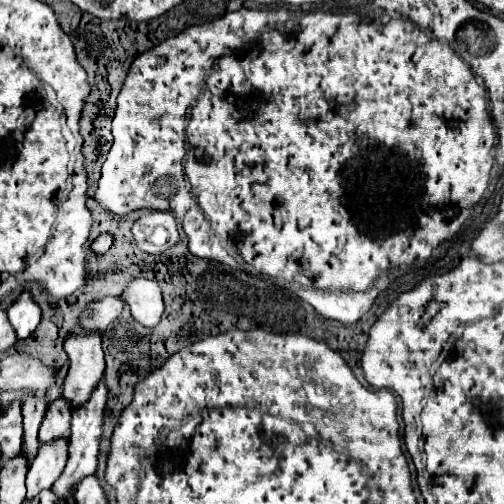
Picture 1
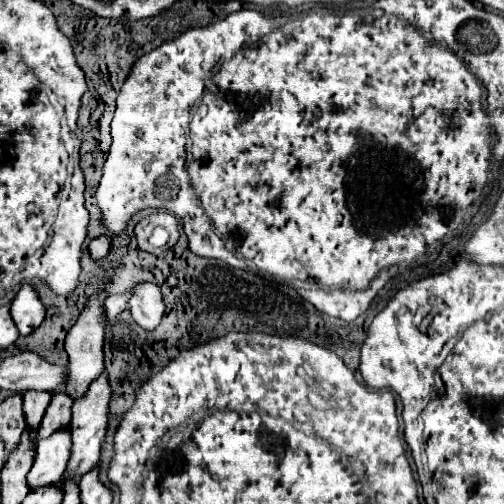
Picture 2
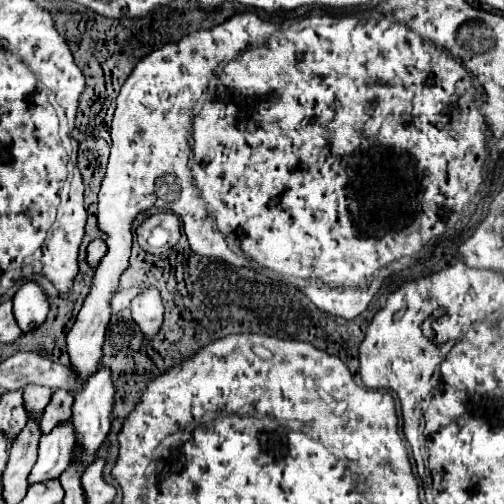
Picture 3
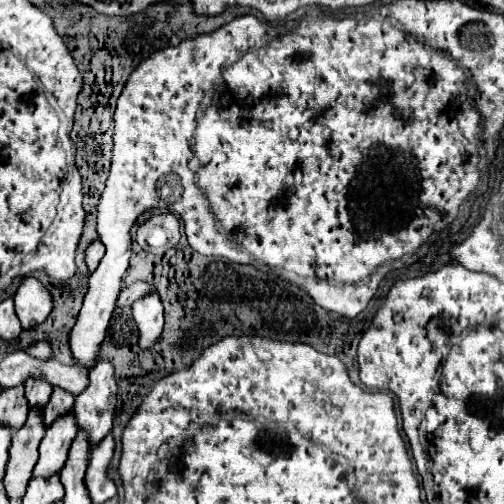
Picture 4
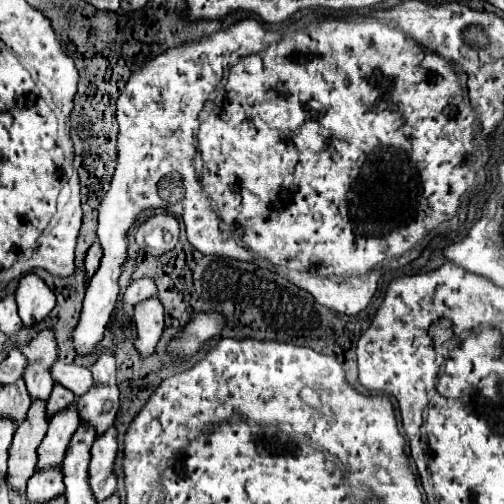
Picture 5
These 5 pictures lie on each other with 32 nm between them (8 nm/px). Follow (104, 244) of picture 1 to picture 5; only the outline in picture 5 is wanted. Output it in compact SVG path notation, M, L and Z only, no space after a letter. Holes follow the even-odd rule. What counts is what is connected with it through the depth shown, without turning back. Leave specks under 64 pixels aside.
M96 242L96 244L92 244L92 248L90 248L88 254L86 254L86 282L88 282L88 278L92 278L92 276L96 274L96 270L100 268L100 258L102 258L102 248L100 248L100 244Z

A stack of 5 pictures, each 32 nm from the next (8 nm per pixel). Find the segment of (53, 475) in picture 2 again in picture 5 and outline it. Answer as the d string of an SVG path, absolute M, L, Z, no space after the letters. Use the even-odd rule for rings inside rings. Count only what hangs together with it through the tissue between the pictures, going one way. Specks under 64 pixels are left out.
M76 402L70 404L68 408L64 408L64 412L56 412L56 416L52 416L48 420L48 432L38 448L38 466L36 470L44 468L44 466L56 466L62 462L64 452L66 452L66 444L72 438L72 434L76 432L80 424L80 418L76 416Z

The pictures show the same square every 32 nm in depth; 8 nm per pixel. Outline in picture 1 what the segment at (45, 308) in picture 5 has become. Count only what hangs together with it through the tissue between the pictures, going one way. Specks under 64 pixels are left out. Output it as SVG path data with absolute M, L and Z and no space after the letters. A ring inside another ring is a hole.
M22 290L18 300L8 308L8 320L12 322L18 338L28 338L34 334L42 320L42 308L34 302L30 290Z

